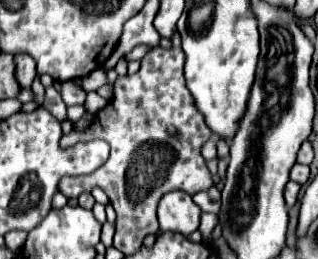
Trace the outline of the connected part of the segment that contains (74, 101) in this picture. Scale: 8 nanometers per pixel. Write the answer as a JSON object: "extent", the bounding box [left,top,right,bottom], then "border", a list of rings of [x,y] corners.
{"extent":[62,81,86,107],"border":[[[66,81],[66,83],[62,83],[62,99],[68,107],[70,105],[84,105],[86,93],[82,89],[78,89],[72,81]]]}

